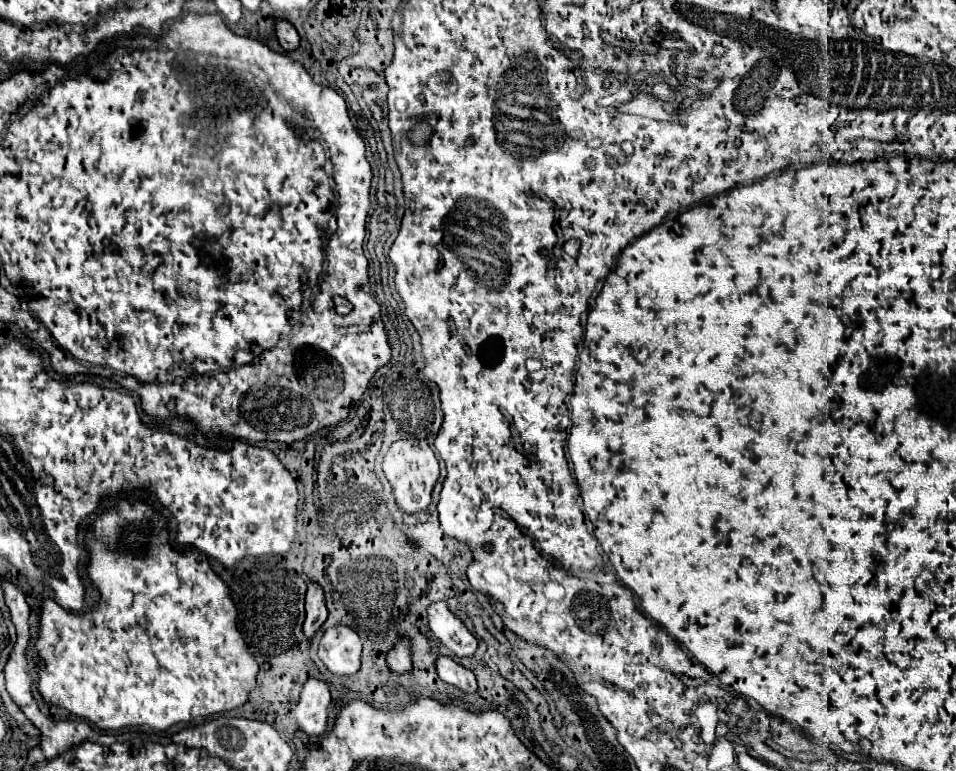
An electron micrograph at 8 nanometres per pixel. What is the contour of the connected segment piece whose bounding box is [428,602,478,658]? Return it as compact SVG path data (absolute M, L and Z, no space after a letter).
M432 602L428 606L428 618L430 618L430 630L432 634L456 656L472 656L478 640L470 634L470 630L464 626L464 622L450 612L446 602Z

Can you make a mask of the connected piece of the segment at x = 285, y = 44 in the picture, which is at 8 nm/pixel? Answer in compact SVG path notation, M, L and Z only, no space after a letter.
M276 20L274 22L274 28L276 28L276 38L280 42L280 46L284 50L294 50L298 48L300 44L300 36L296 32L296 28L288 22L288 20Z

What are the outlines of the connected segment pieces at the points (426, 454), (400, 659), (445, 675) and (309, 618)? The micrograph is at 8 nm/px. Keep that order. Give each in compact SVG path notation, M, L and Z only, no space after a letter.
M418 438L396 440L384 458L384 474L394 488L394 496L396 496L398 506L402 510L406 510L408 514L414 514L414 512L426 510L432 500L430 494L432 494L432 488L434 488L438 474L440 474L438 458L434 456L428 442L424 442L424 440L418 440Z
M400 636L396 640L396 644L392 646L392 650L388 650L386 654L386 662L390 666L390 670L394 672L408 672L412 668L412 652L410 652L410 640Z
M440 656L436 662L436 668L438 668L438 674L444 682L456 686L462 692L476 692L474 674L468 668L454 662L450 656Z
M308 582L308 592L306 592L306 620L304 620L304 634L308 638L314 636L314 632L322 626L322 622L328 618L326 610L326 600L324 600L324 590L316 582Z

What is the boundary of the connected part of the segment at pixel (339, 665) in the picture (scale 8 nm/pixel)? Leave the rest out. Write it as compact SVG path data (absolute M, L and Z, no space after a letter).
M344 624L328 628L318 646L320 660L326 664L330 672L340 676L358 672L360 652L362 652L360 636L356 634L356 630L350 630L350 626Z

